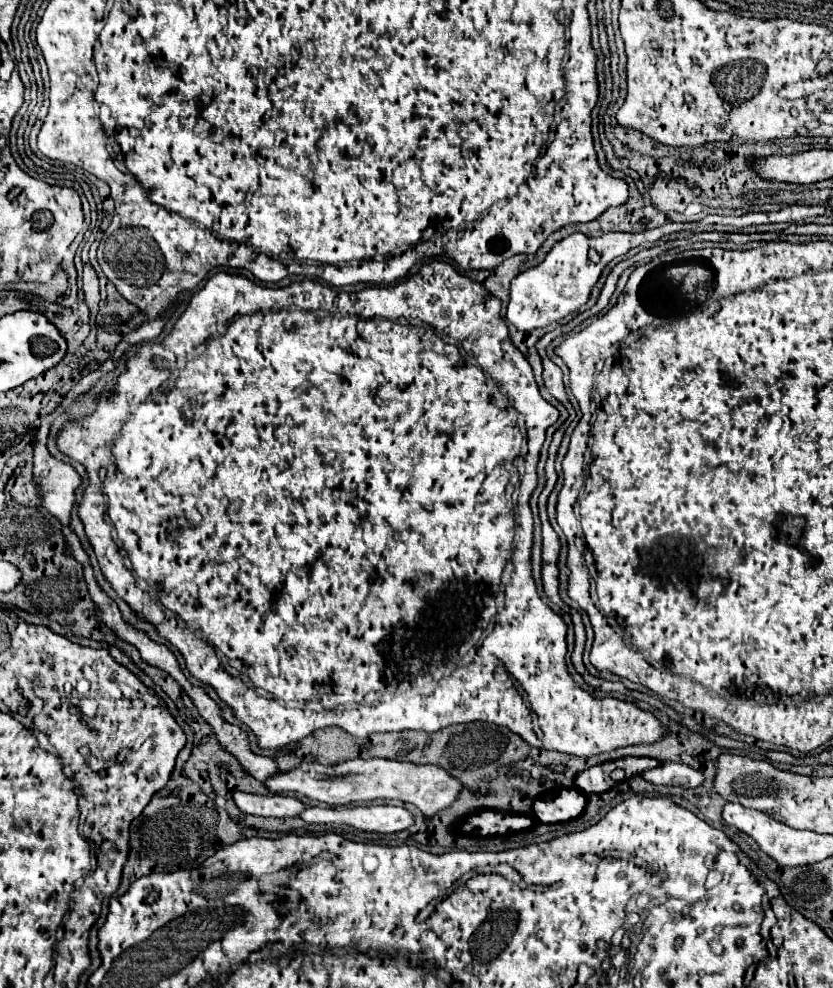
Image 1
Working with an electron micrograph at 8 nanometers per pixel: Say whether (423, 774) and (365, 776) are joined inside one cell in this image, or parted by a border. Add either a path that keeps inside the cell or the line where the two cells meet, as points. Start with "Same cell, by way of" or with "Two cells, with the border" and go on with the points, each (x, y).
Same cell, by way of (394, 776)

